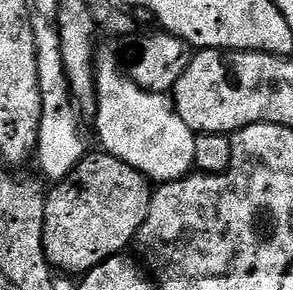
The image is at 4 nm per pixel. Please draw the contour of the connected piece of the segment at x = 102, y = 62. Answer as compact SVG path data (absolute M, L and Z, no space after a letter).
M101 52L96 59L96 133L100 136L103 152L122 159L130 167L134 167L142 175L146 175L153 183L179 181L189 176L194 169L194 143L196 134L176 113L176 106L171 96L162 93L151 93L138 87L122 71L119 60L110 54Z

